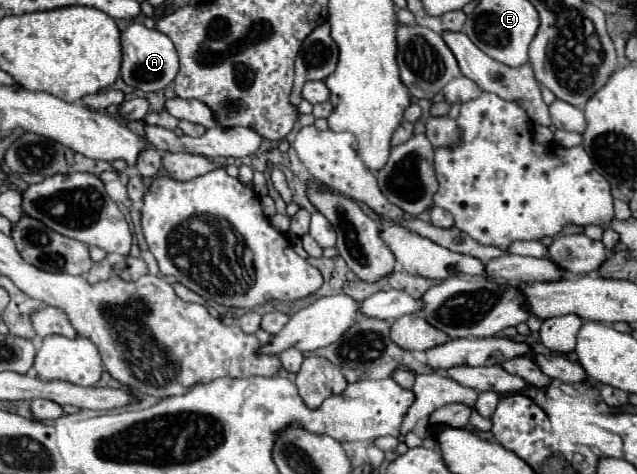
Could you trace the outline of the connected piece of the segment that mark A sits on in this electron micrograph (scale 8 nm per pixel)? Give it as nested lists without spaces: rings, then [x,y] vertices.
[[[131,23],[123,33],[121,33],[121,47],[123,47],[123,65],[121,65],[121,77],[127,85],[141,89],[145,93],[159,91],[167,87],[177,71],[179,71],[179,59],[177,51],[173,47],[173,41],[163,35],[157,29],[147,29],[143,23]]]

